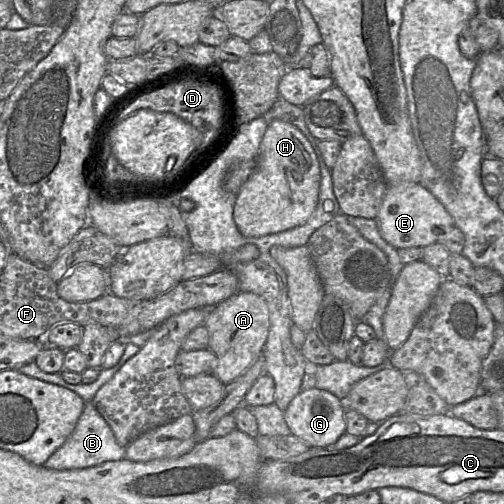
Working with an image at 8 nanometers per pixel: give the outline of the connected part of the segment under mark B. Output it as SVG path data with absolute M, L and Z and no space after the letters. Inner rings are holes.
M125 342L125 351L119 362L111 368L101 369L97 379L90 384L69 384L64 381L60 373L43 372L35 362L24 364L17 369L17 371L26 376L69 389L79 395L84 402L83 412L79 417L74 431L65 443L43 464L44 467L58 471L85 469L99 466L108 461L117 461L125 458L125 447L117 442L111 427L94 407L93 399L100 387L111 380L126 361L134 356L139 350L140 348L138 346Z

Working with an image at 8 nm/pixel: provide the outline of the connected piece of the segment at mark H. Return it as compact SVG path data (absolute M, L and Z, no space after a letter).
M270 120L260 143L256 166L236 196L233 219L244 237L261 237L304 224L319 198L321 173L317 155L296 126Z

